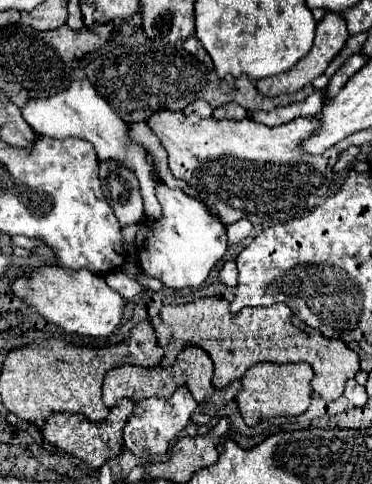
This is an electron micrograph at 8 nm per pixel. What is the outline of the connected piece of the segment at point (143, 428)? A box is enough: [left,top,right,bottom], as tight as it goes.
[122,385,198,457]

